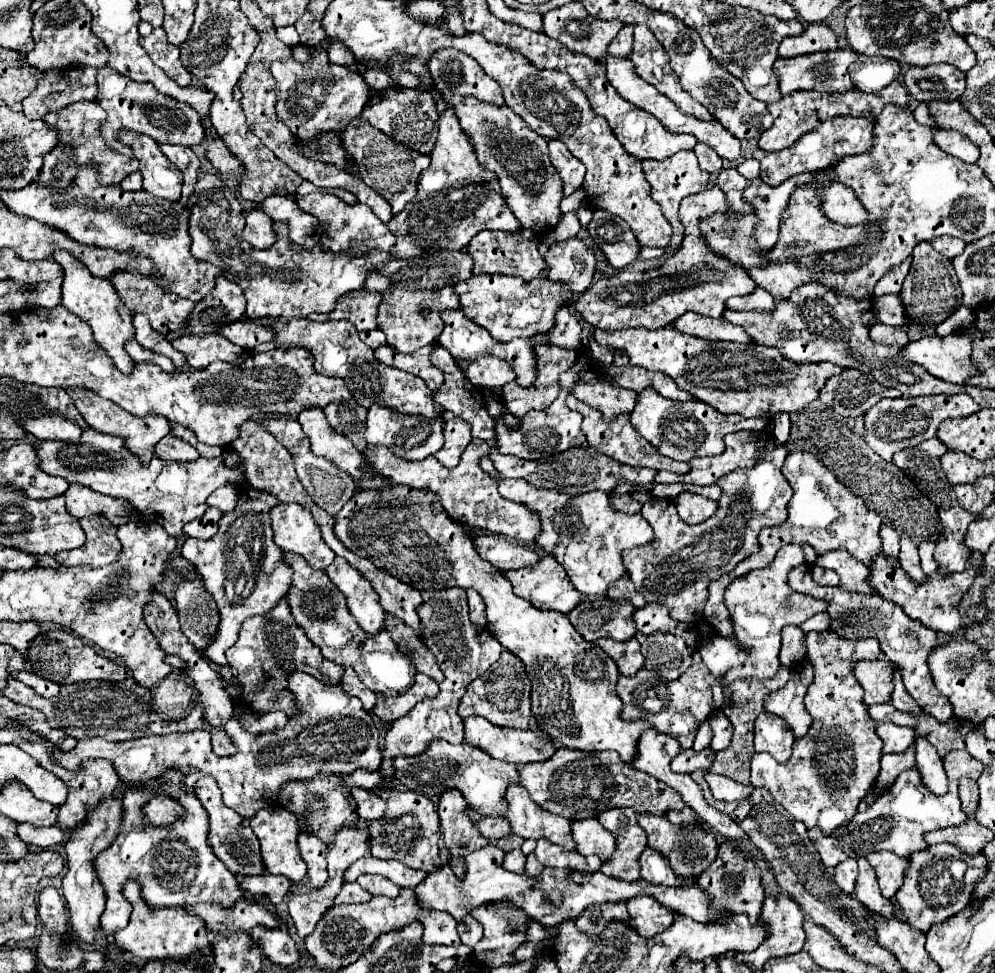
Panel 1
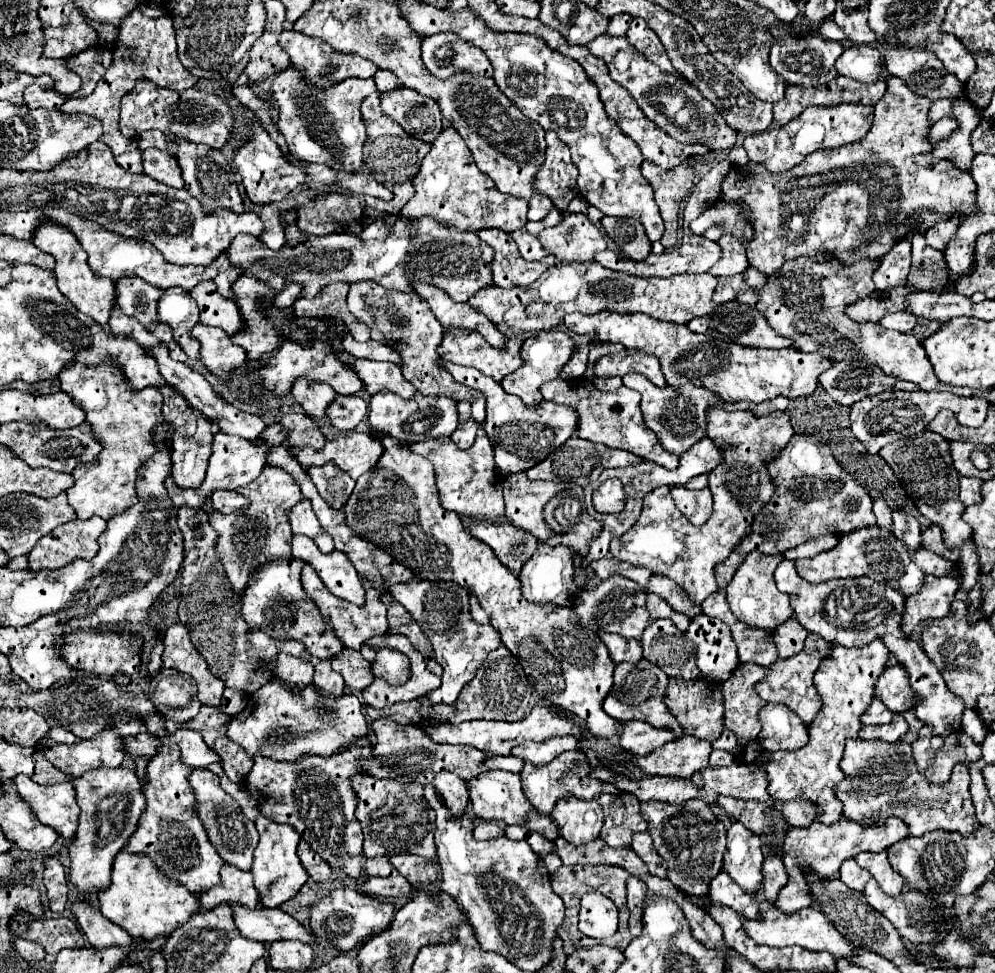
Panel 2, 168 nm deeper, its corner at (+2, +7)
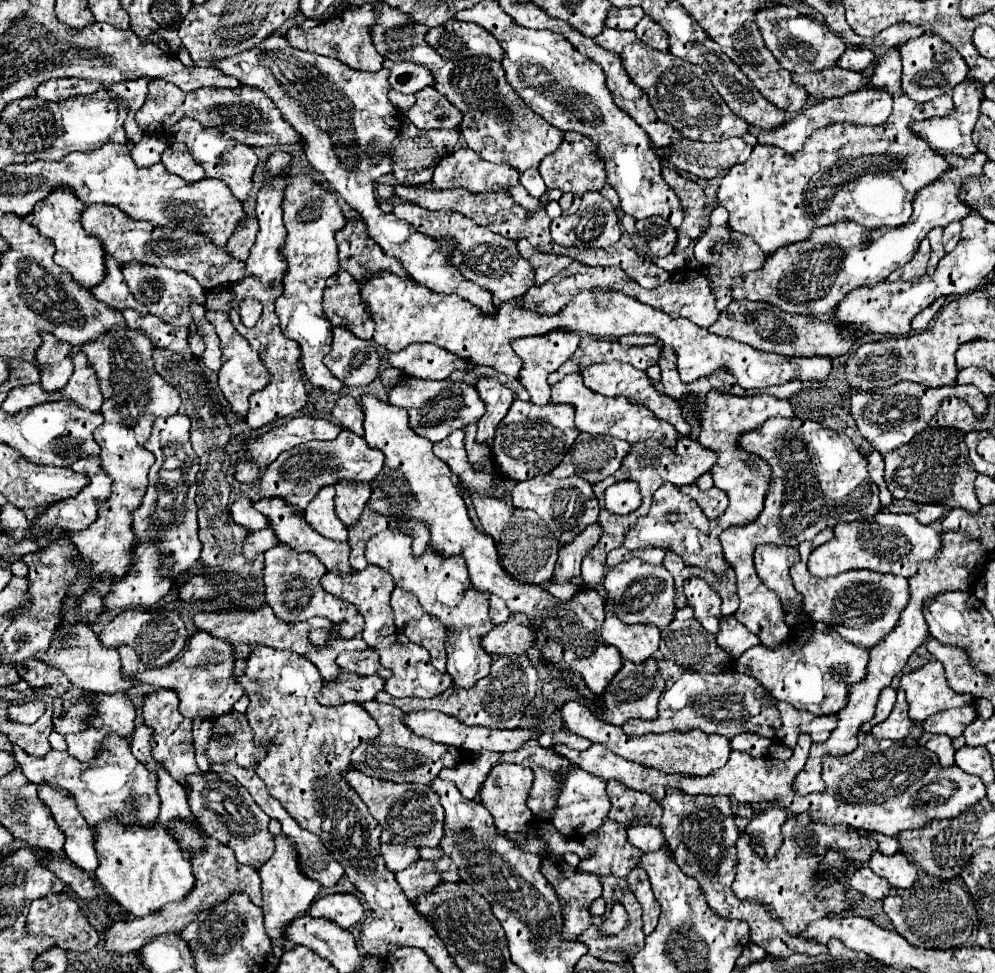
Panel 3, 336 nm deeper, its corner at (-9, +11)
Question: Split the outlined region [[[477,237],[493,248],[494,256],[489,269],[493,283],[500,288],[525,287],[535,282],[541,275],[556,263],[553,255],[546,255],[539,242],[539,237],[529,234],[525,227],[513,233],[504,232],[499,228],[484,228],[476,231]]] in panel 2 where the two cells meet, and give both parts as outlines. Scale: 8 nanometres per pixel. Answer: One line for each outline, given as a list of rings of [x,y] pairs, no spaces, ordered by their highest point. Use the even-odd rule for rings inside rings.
[[[525,227],[512,233],[512,238],[517,243],[518,252],[527,261],[539,261],[546,257],[545,249],[539,242],[539,237],[529,234]]]
[[[484,228],[476,231],[477,237],[493,248],[494,256],[489,269],[493,283],[500,288],[525,287],[535,282],[556,263],[553,255],[539,261],[527,261],[518,252],[512,233],[499,228]]]

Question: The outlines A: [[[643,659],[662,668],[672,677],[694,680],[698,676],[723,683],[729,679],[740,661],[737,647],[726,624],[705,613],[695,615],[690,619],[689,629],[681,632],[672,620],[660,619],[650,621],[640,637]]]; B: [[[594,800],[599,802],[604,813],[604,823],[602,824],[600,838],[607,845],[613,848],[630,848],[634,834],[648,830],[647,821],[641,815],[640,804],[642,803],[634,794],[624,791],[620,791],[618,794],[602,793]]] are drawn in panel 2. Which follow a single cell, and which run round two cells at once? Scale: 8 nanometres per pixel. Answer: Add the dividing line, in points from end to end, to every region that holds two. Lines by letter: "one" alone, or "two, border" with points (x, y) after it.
A: two, border (684, 632), (684, 635), (695, 647), (695, 663), (700, 674)
B: one

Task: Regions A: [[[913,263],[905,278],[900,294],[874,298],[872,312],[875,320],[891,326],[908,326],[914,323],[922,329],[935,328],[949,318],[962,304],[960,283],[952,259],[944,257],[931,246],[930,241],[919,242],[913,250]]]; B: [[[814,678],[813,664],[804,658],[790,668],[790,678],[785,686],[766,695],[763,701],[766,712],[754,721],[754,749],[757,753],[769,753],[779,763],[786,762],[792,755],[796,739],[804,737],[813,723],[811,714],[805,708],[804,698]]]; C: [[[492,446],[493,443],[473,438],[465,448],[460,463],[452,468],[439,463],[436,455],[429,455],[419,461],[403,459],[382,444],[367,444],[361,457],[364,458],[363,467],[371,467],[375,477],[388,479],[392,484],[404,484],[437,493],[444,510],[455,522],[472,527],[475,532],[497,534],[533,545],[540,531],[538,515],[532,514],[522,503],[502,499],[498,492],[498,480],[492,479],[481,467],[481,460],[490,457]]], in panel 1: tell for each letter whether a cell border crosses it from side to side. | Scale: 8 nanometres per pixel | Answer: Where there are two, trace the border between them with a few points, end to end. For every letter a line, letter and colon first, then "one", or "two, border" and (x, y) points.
A: two, border (900, 294), (900, 299), (905, 305), (905, 313), (911, 322)
B: two, border (766, 712), (780, 716), (796, 738)
C: one

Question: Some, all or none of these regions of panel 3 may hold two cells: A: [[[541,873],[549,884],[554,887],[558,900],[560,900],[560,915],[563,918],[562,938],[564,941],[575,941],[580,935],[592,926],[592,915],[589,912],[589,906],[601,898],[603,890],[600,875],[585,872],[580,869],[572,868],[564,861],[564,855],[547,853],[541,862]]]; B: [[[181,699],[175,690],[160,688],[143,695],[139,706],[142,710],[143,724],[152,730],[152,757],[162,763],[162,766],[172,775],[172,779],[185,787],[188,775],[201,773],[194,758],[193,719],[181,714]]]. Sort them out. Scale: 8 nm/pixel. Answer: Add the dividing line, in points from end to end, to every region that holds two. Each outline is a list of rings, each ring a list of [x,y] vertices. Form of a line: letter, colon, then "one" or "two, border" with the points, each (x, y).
A: one
B: one

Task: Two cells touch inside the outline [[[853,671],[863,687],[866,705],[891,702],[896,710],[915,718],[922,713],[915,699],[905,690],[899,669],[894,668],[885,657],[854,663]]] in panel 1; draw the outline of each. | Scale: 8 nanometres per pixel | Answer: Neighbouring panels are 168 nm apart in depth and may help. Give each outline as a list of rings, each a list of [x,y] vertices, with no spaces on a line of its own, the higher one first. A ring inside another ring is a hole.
[[[885,657],[854,663],[853,671],[863,687],[866,705],[890,702],[894,690],[894,666]]]
[[[894,668],[893,678],[894,690],[890,702],[893,707],[898,711],[903,711],[904,714],[911,714],[918,718],[922,713],[922,709],[917,705],[915,699],[908,695],[907,690],[903,684],[899,669]]]

